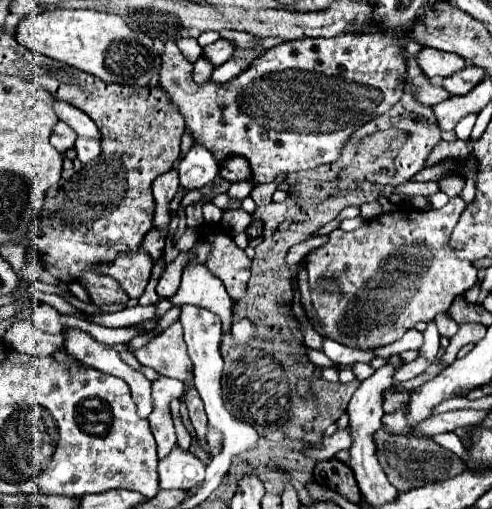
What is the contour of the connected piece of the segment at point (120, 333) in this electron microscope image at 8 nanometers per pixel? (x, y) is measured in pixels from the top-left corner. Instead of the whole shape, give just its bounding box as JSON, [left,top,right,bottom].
[60,315,138,346]

